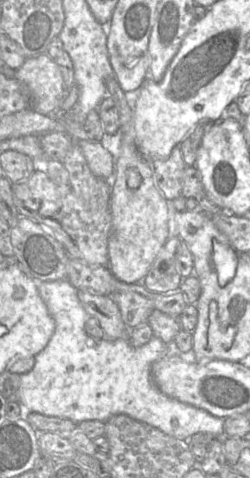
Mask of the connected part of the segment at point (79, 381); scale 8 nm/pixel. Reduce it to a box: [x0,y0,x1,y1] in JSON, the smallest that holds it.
[17,279,225,440]

